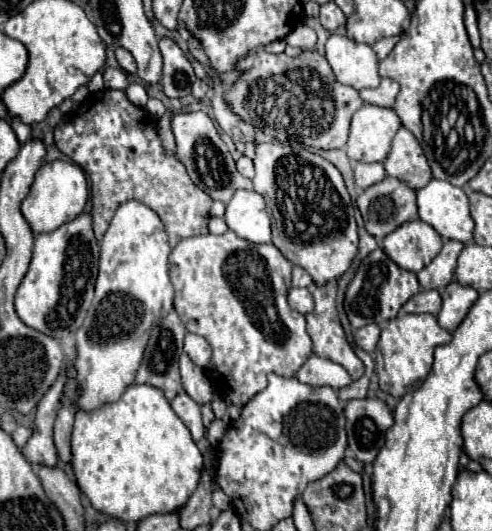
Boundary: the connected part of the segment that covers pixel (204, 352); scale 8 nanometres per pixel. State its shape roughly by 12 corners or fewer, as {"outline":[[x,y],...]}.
{"outline":[[188,333],[184,353],[202,369],[208,367],[212,347],[200,335]]}

